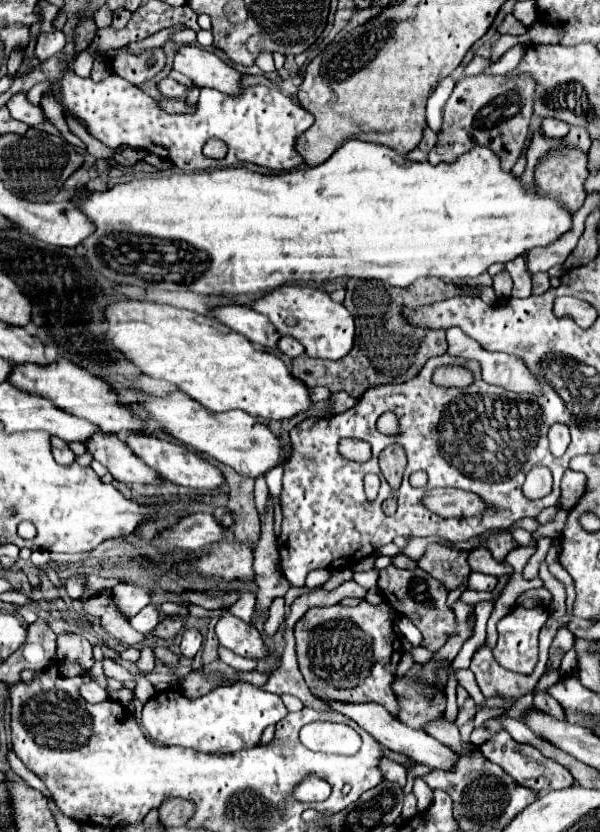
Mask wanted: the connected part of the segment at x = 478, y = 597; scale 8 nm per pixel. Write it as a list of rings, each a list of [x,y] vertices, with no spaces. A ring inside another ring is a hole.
[[[466,588],[462,592],[462,600],[470,602],[470,604],[476,604],[476,602],[482,602],[482,600],[490,600],[490,598],[492,598],[492,592],[476,592],[476,590],[470,590],[470,588]]]

